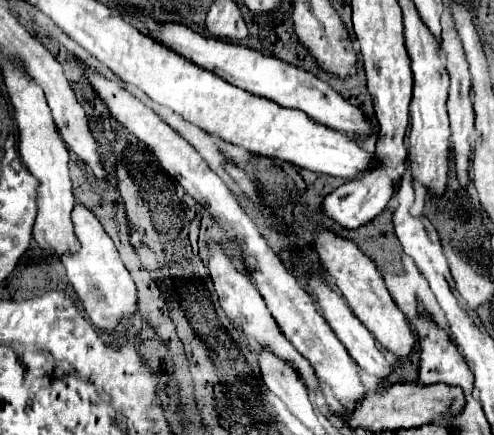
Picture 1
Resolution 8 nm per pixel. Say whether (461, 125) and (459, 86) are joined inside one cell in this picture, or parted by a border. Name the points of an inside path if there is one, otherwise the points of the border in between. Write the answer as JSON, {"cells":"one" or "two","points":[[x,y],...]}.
{"cells":"one","points":[[454,97]]}

